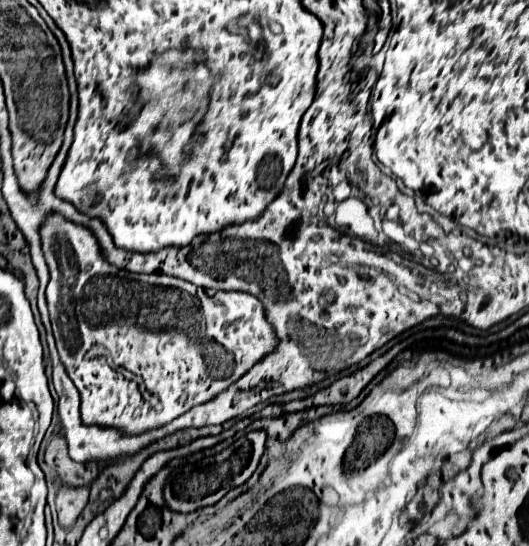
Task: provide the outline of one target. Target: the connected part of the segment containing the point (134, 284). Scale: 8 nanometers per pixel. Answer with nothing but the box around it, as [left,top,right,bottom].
[40,214,280,436]

